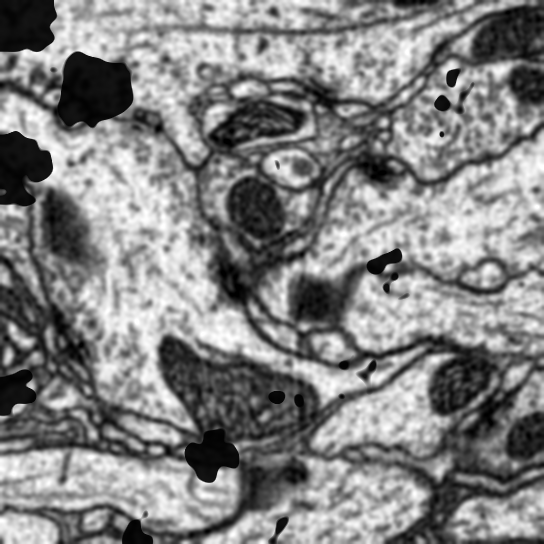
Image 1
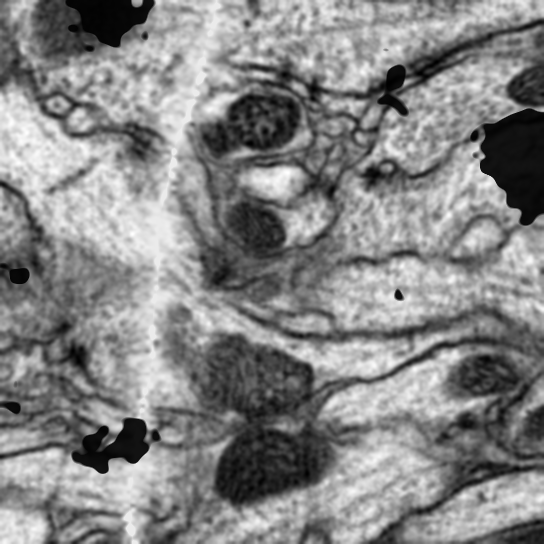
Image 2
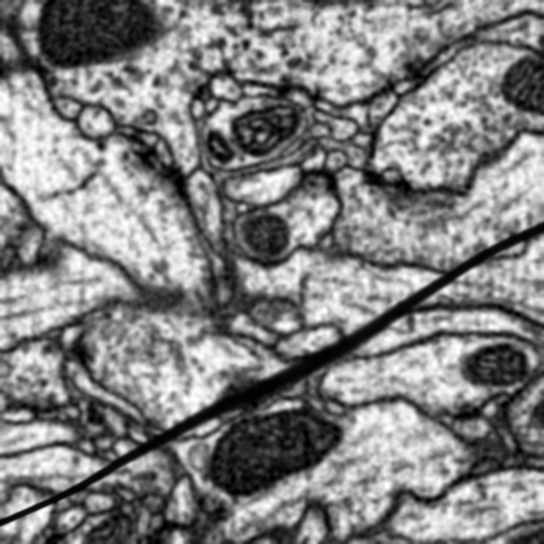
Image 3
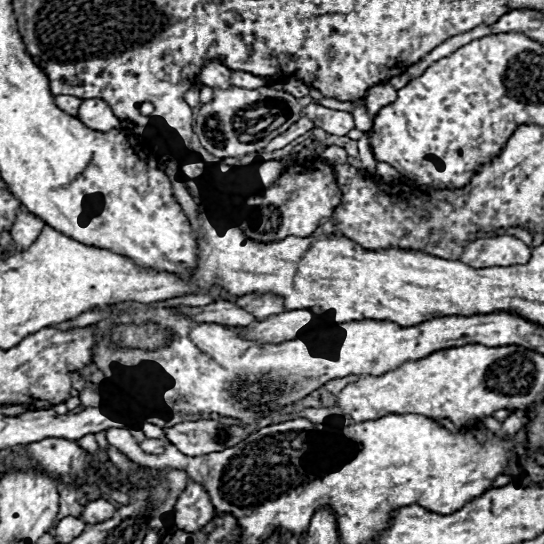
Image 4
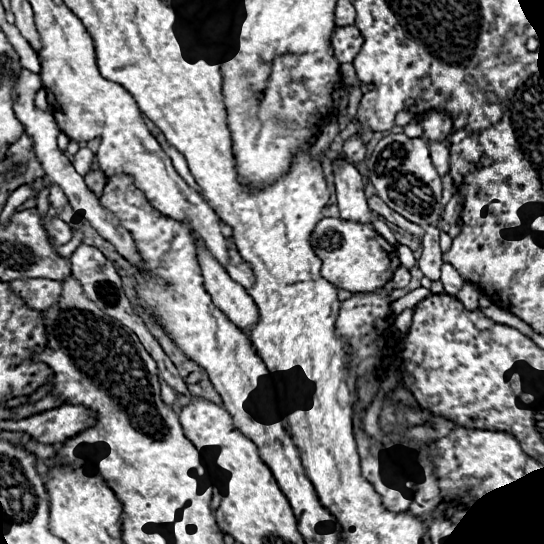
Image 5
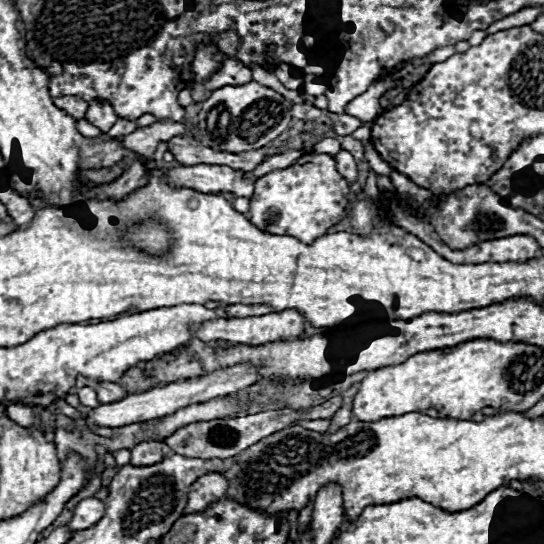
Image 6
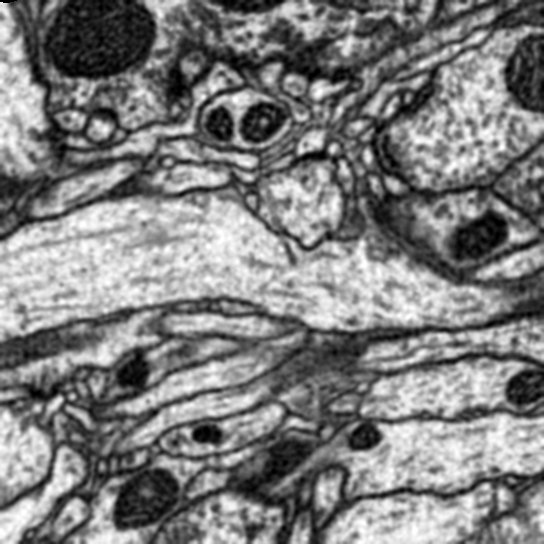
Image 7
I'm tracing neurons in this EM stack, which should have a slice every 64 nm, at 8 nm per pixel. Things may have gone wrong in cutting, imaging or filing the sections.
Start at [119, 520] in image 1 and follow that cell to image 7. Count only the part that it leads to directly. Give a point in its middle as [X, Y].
[74, 514]

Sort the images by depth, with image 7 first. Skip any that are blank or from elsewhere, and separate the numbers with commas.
7, 6, 5, 4, 3, 2, 1

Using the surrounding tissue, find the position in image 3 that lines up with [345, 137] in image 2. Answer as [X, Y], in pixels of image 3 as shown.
[346, 139]

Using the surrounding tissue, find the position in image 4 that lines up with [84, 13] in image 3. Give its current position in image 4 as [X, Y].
[82, 9]

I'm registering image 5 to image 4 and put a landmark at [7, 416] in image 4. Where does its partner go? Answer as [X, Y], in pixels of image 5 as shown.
[35, 92]

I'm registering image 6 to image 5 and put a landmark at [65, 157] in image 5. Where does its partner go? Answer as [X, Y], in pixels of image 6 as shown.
[80, 412]

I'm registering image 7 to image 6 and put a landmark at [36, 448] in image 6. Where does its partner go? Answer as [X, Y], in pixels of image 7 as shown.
[28, 447]

